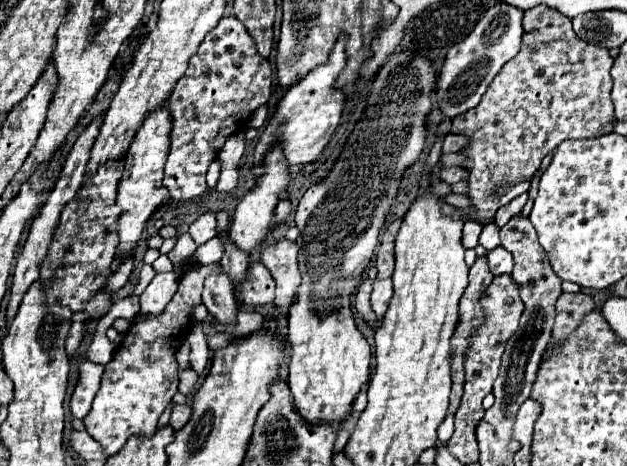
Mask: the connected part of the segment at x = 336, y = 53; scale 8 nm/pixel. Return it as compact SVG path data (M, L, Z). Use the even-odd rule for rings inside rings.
M340 35L338 41L334 43L330 55L328 55L328 61L318 65L318 67L314 67L312 71L308 71L308 75L304 75L300 79L300 83L290 87L290 91L282 97L282 101L278 103L276 113L268 121L268 125L266 125L258 145L256 145L256 153L254 153L256 155L256 159L254 159L256 167L254 167L254 173L260 171L258 163L262 163L262 155L268 149L268 145L274 141L274 135L276 135L276 139L282 141L286 161L290 165L310 163L310 161L314 161L322 153L322 149L330 141L336 125L340 123L342 109L344 109L344 103L346 103L344 91L334 87L334 81L338 79L338 75L342 73L342 69L346 67L346 61L348 61L344 45L346 45L346 35ZM282 123L284 123L284 127L280 127Z

